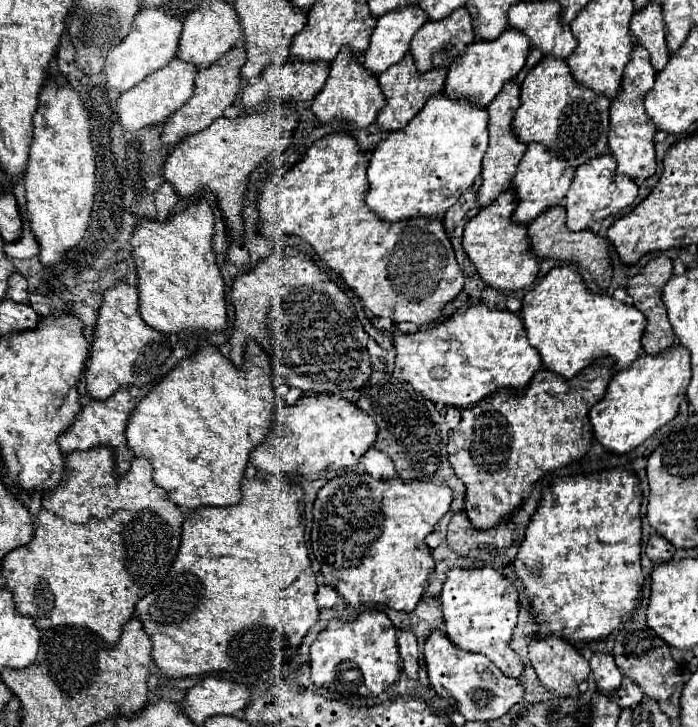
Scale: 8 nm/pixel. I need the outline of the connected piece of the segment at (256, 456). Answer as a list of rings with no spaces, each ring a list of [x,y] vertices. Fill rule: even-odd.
[[[304,396],[294,406],[278,408],[274,436],[250,452],[250,462],[266,474],[318,480],[326,472],[352,470],[374,446],[376,436],[374,420],[352,402],[340,396]]]

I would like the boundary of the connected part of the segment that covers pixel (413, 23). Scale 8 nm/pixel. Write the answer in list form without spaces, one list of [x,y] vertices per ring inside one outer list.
[[[416,4],[380,16],[370,36],[370,46],[364,52],[362,66],[378,76],[400,62],[408,52],[412,36],[424,22],[426,14]]]

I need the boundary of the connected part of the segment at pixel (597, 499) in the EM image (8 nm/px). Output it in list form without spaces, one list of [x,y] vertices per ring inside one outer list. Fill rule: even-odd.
[[[608,470],[608,472],[600,472],[600,474],[590,474],[590,476],[578,476],[578,478],[562,478],[556,484],[547,485],[542,491],[542,500],[540,508],[534,514],[534,520],[530,520],[530,526],[526,528],[526,536],[524,542],[520,546],[520,552],[514,560],[514,568],[516,568],[516,578],[520,580],[520,584],[524,586],[524,592],[530,600],[530,612],[532,612],[532,620],[536,626],[536,638],[548,638],[548,636],[556,636],[556,638],[564,638],[568,642],[594,642],[594,640],[604,640],[614,628],[618,628],[620,624],[628,622],[636,610],[636,606],[640,604],[640,594],[642,594],[642,584],[644,584],[644,576],[642,576],[642,568],[640,568],[640,502],[642,502],[642,490],[640,490],[640,480],[636,478],[636,474],[632,470]]]

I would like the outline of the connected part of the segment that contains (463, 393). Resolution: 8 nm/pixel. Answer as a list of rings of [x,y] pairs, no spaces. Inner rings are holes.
[[[472,304],[468,310],[456,312],[438,328],[430,328],[416,334],[396,334],[394,346],[396,346],[394,376],[398,380],[406,380],[416,392],[424,394],[424,398],[432,400],[434,404],[454,408],[472,408],[484,398],[492,396],[498,388],[522,394],[526,390],[526,384],[542,368],[538,352],[528,344],[520,316],[508,310],[488,310],[484,304]]]

